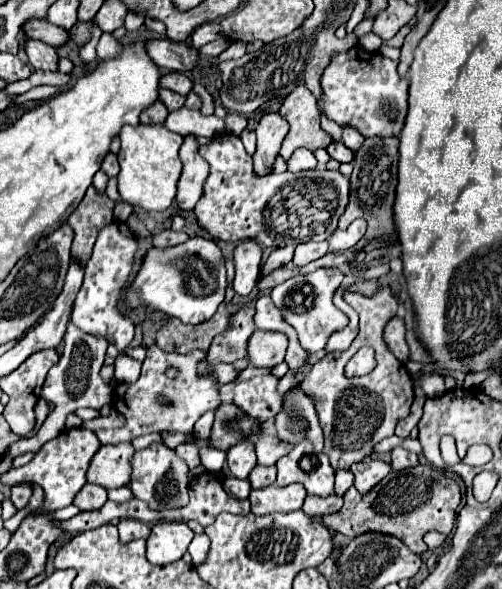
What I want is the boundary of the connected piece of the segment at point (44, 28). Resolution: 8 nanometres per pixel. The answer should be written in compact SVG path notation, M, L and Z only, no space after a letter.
M29 19L23 25L21 31L23 31L25 37L41 39L41 41L53 45L53 47L59 47L59 45L63 45L69 39L69 33L61 31L59 27L53 27L47 19Z

